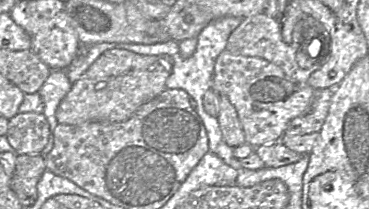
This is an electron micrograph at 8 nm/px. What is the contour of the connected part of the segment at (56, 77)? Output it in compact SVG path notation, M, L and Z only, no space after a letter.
M56 69L52 70L51 74L38 91L44 103L43 115L49 122L49 137L46 145L41 151L44 157L46 157L53 148L54 130L58 124L55 111L71 86L72 83L67 77L67 71Z

